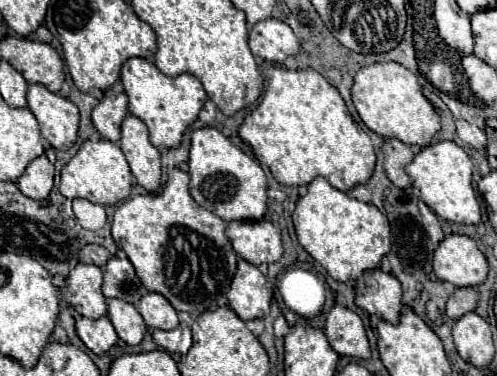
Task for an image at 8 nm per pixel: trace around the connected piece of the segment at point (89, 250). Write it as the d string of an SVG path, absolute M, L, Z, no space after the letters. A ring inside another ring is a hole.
M86 244L82 250L80 250L80 262L84 264L94 264L98 268L104 268L104 264L108 262L108 250L98 246L98 244Z

